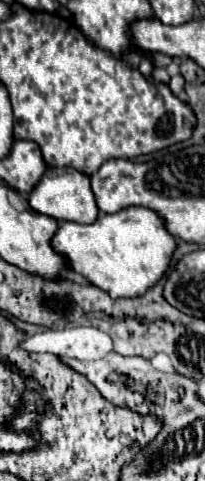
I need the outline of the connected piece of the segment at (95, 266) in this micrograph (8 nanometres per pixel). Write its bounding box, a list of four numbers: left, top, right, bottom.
[51,207,177,297]

